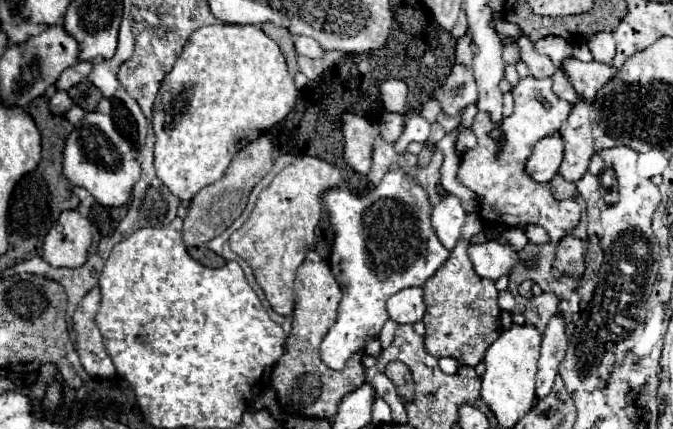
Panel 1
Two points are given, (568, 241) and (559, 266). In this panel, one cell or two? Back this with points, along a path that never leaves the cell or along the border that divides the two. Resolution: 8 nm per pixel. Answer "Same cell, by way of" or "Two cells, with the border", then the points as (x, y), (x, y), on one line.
Same cell, by way of (575, 247)

